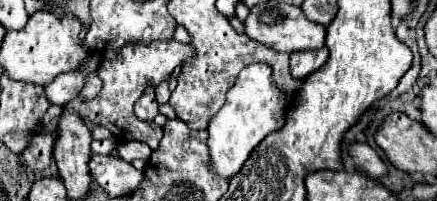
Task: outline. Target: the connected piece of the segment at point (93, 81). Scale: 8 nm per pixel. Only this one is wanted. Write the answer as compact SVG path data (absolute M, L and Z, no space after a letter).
M90 74L90 76L88 76L88 80L86 80L86 84L84 84L84 88L80 90L78 98L88 100L88 98L96 96L96 94L100 92L100 88L102 88L102 80L100 80L96 74Z

